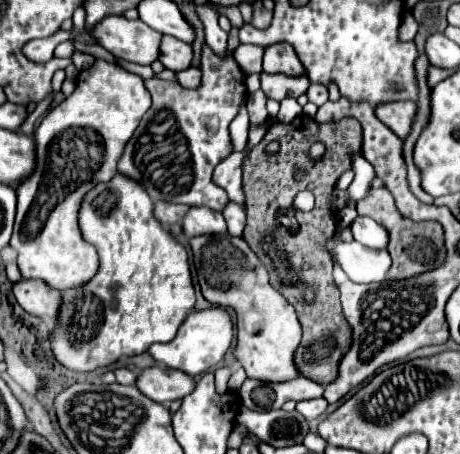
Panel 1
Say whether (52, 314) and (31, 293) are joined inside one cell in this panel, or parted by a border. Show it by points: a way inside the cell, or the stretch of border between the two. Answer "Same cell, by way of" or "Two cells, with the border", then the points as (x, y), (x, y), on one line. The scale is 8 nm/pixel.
Same cell, by way of (41, 306)

